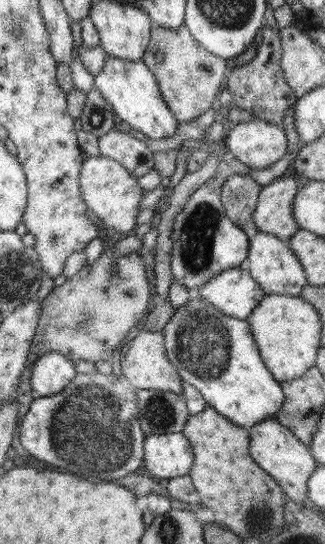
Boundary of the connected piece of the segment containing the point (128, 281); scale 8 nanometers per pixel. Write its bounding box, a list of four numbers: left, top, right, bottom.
[20,237,150,382]

